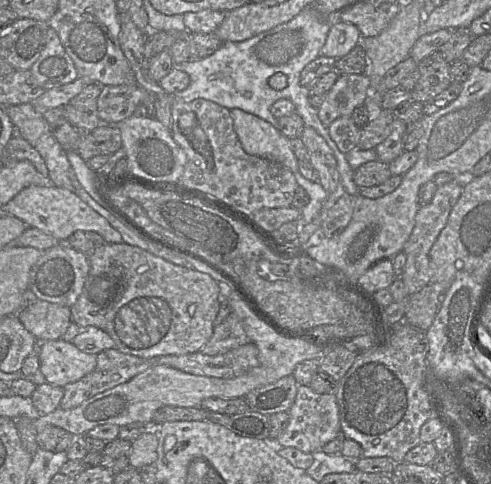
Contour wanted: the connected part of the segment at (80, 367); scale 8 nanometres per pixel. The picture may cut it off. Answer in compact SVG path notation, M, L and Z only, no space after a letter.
M63 339L39 342L38 358L47 383L63 388L94 371L97 365L97 355L80 351Z

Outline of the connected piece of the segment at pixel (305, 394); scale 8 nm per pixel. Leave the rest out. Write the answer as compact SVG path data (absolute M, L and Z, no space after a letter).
M298 385L295 401L288 413L290 419L285 431L276 440L272 440L269 437L264 439L268 445L277 447L277 452L282 447L294 447L304 453L314 453L321 450L329 441L341 436L339 407L335 394L318 394L310 386Z

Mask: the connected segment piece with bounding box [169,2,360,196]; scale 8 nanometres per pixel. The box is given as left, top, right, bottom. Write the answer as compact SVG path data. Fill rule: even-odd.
M314 2L307 5L290 21L283 23L273 29L260 33L248 40L241 42L224 42L212 55L202 59L192 60L175 65L175 69L183 71L189 75L190 84L180 92L172 95L174 100L191 102L195 99L206 99L215 102L227 109L238 108L253 114L274 126L279 130L279 123L271 113L271 106L279 99L289 99L295 106L295 112L302 118L304 125L312 127L320 136L324 138L335 156L341 184L345 192L351 196L359 194L360 188L353 180L354 171L350 167L346 155L342 153L334 140L330 137L328 127L324 126L318 116L318 109L314 108L308 100L309 87L300 84L300 75L303 69L318 56L320 50L326 42L328 32L335 21L339 19L339 13L322 15L314 8ZM274 74L284 74L287 77L287 86L282 90L273 89L269 83L269 78Z

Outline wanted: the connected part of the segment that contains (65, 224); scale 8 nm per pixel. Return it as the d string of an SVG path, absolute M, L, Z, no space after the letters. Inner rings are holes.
M55 185L27 186L1 207L21 219L27 227L38 228L59 241L66 241L70 235L80 230L97 232L106 243L123 242L121 234L103 216L93 210L73 192Z

